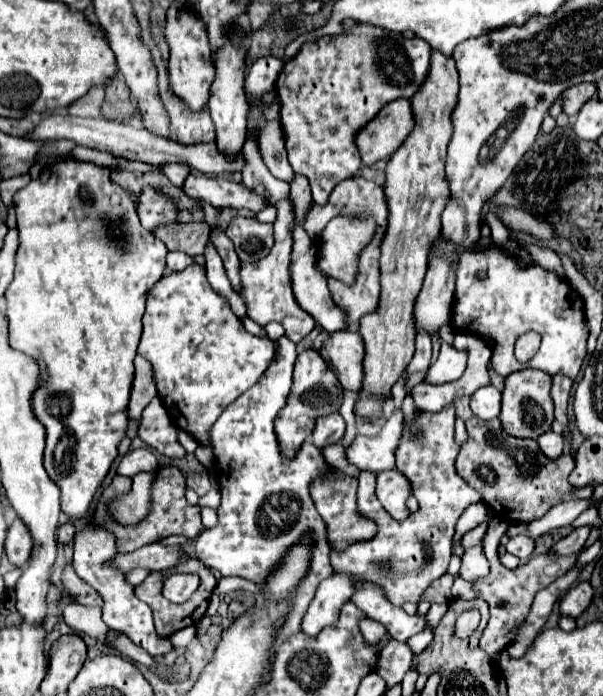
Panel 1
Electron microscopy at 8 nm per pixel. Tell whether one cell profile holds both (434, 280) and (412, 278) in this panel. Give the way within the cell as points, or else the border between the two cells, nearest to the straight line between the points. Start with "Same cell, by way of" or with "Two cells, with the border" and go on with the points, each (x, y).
Two cells, with the border (417, 332), (414, 326), (414, 306), (416, 298), (419, 296), (419, 293), (421, 292), (425, 275), (427, 274), (428, 256), (430, 256)

